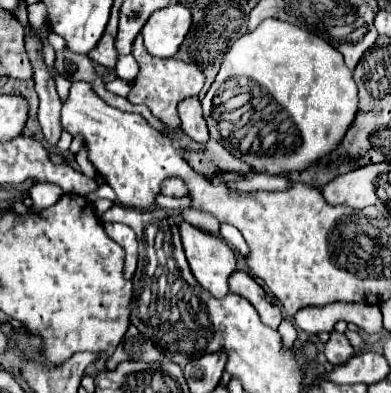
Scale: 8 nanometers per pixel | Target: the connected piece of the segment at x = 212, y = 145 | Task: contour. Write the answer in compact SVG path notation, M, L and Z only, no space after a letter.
M209 140L207 144L203 144L205 152L195 152L195 150L187 150L181 148L181 156L185 158L185 162L197 170L201 176L215 180L217 172L241 172L241 174L253 174L251 166L245 164L241 158L235 158L229 150L225 150L217 140Z

